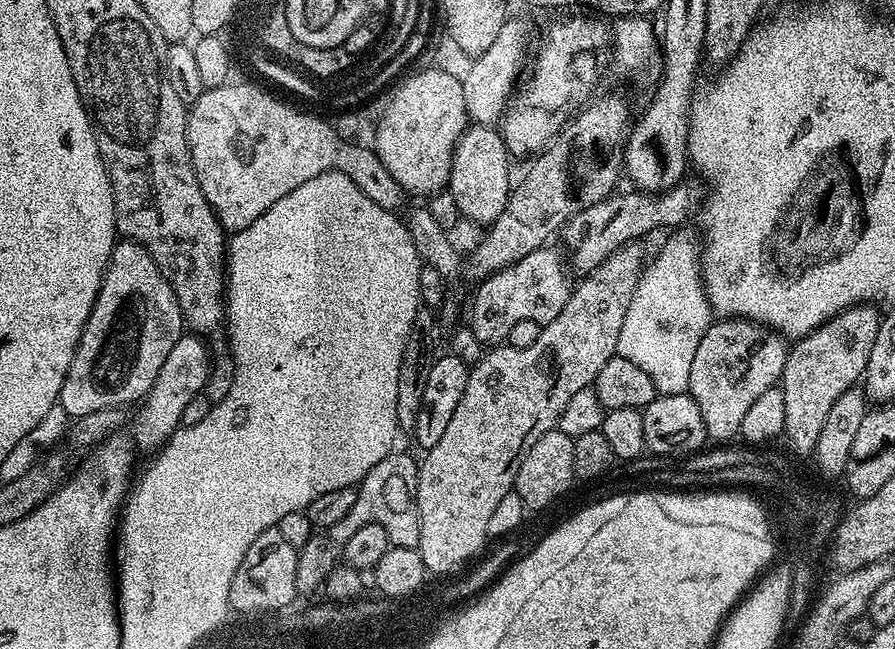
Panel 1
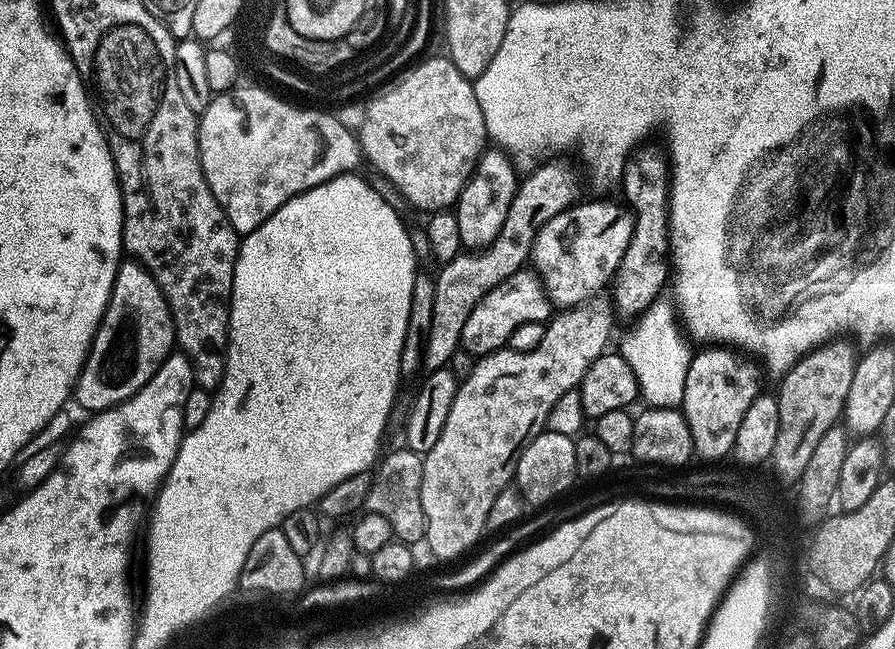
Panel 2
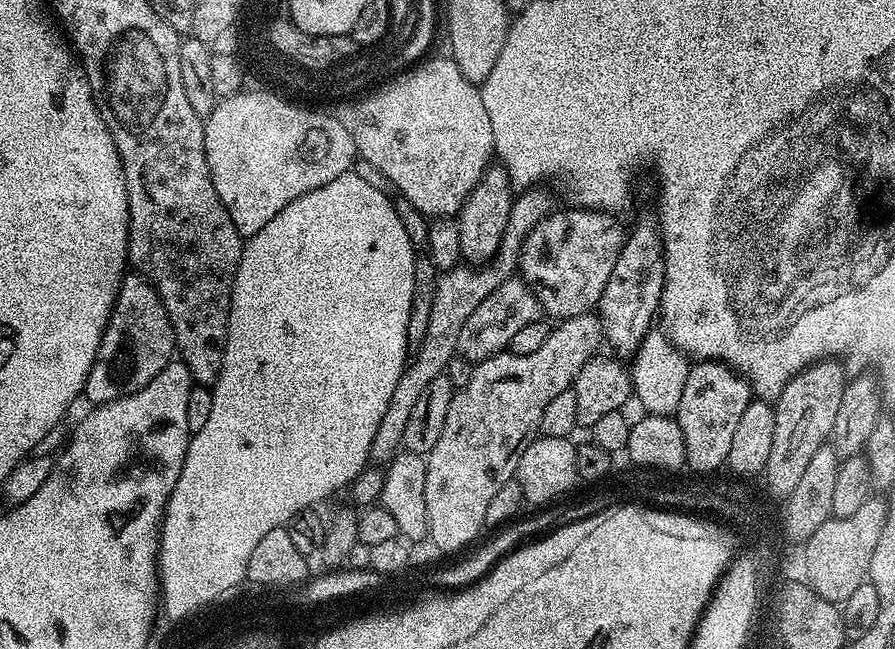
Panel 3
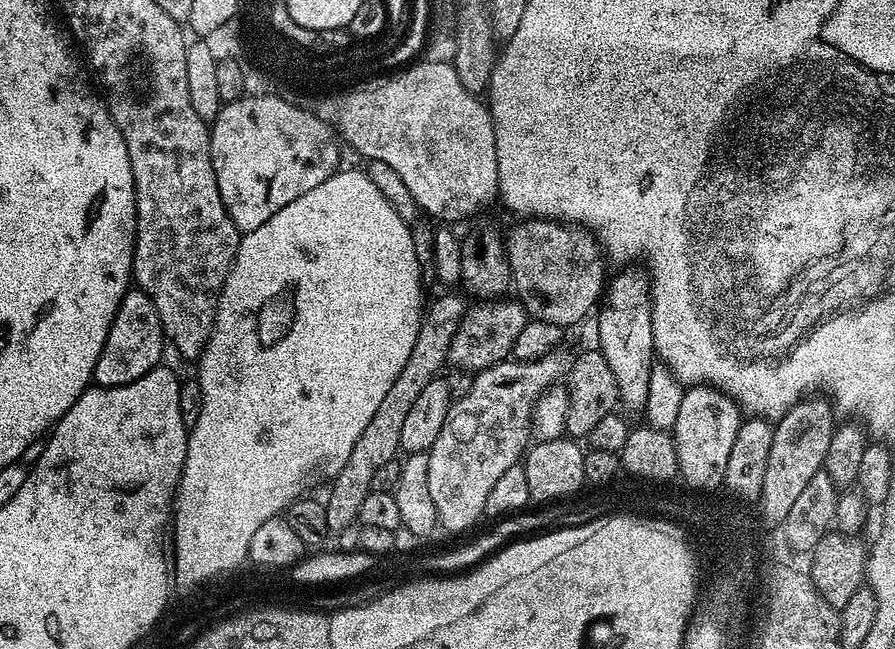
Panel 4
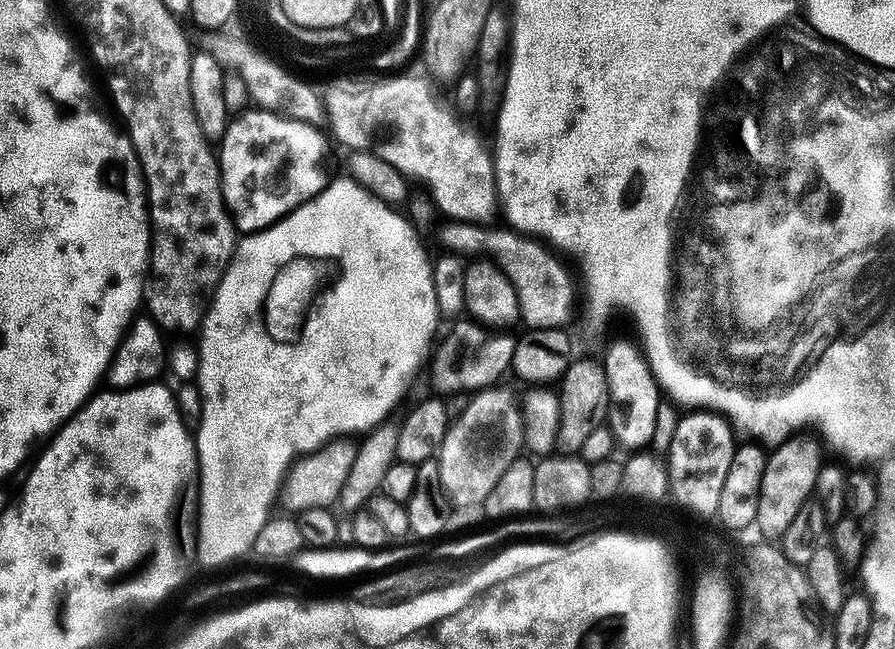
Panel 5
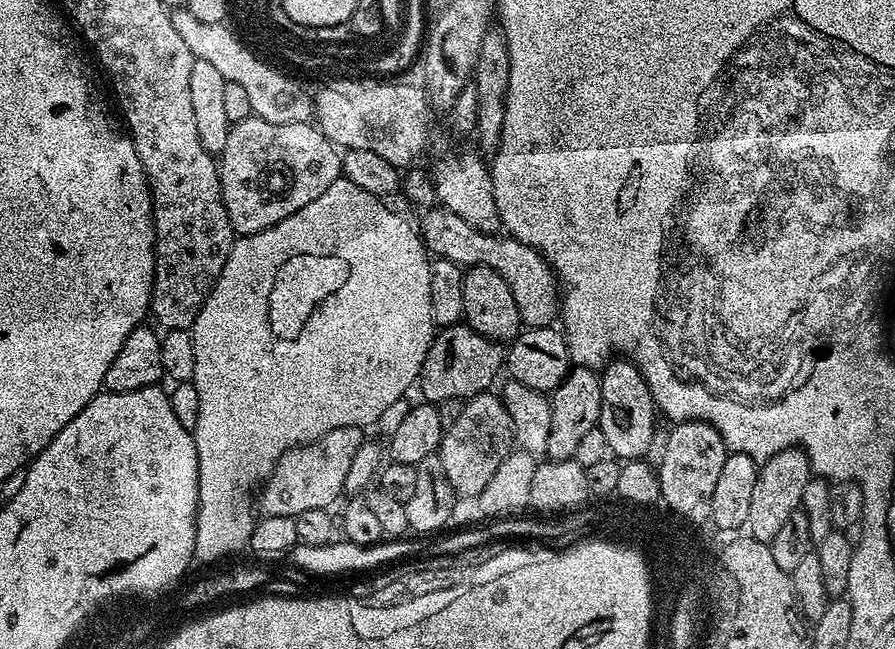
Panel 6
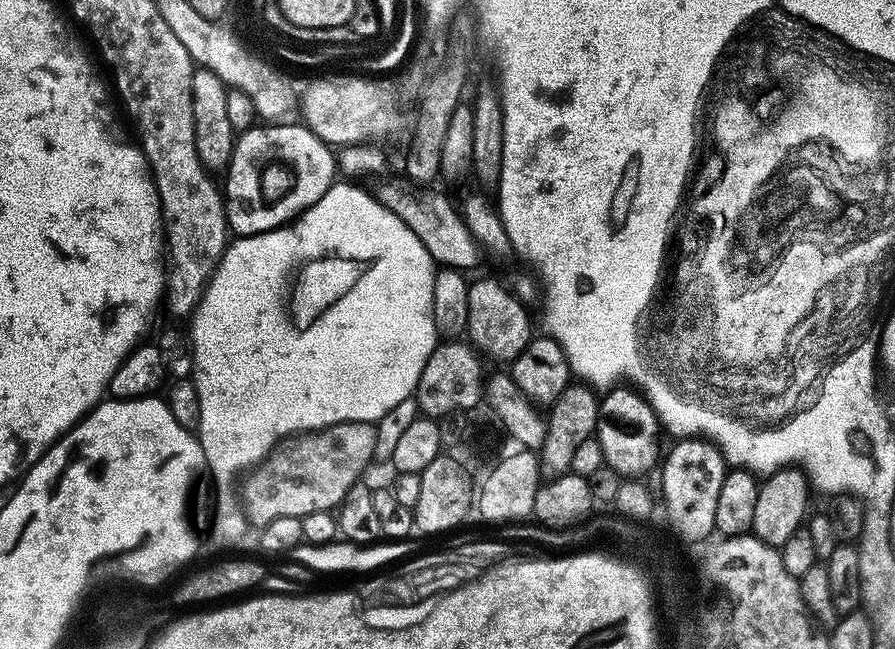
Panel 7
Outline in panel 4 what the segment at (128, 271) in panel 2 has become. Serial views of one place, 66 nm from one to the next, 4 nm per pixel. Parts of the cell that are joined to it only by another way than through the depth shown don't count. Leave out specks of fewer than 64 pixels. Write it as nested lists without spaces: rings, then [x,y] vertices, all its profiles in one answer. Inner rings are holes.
[[[139,290],[129,291],[120,311],[116,313],[108,341],[105,342],[104,350],[96,363],[95,383],[100,383],[98,385],[101,389],[107,389],[121,388],[141,380],[149,372],[161,367],[164,344],[166,345],[164,327],[160,325],[151,298]]]

